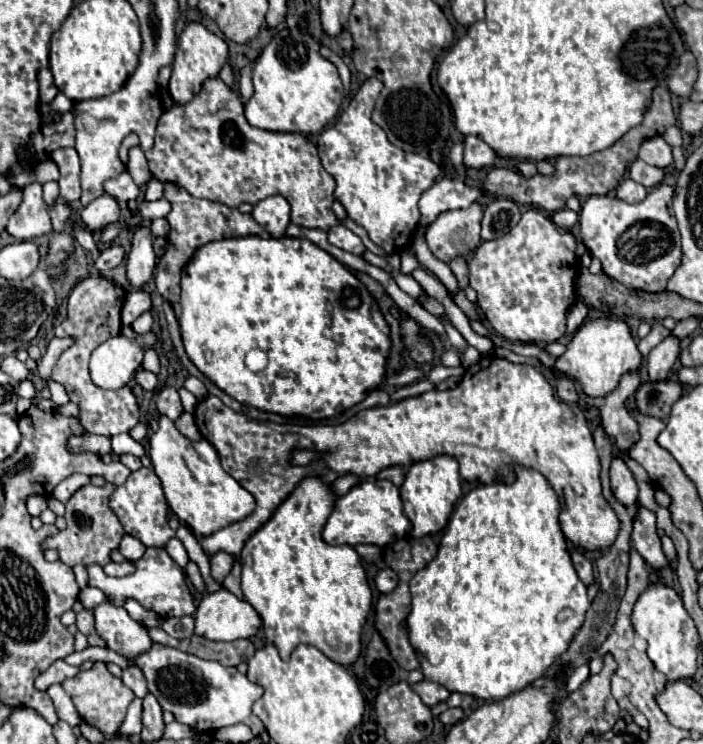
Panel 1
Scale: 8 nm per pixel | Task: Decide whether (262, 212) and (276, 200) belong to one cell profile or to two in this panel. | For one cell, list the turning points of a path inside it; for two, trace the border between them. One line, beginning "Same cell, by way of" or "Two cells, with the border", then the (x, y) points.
Same cell, by way of (260, 210)

